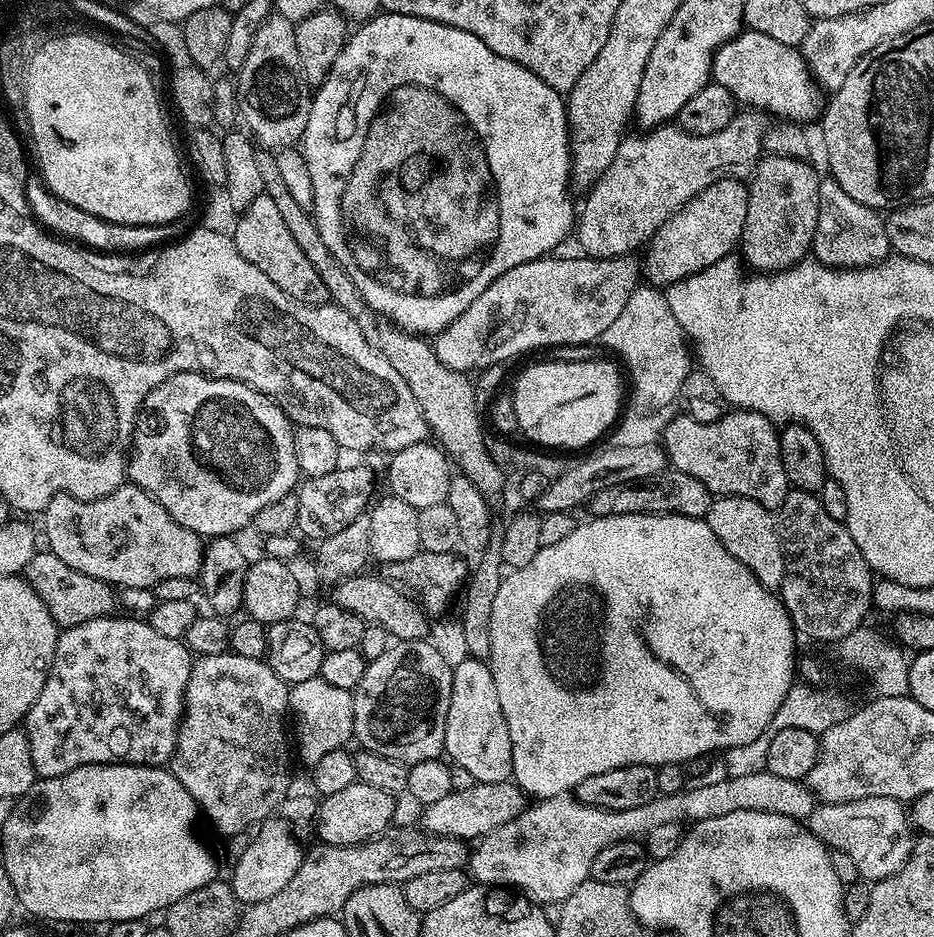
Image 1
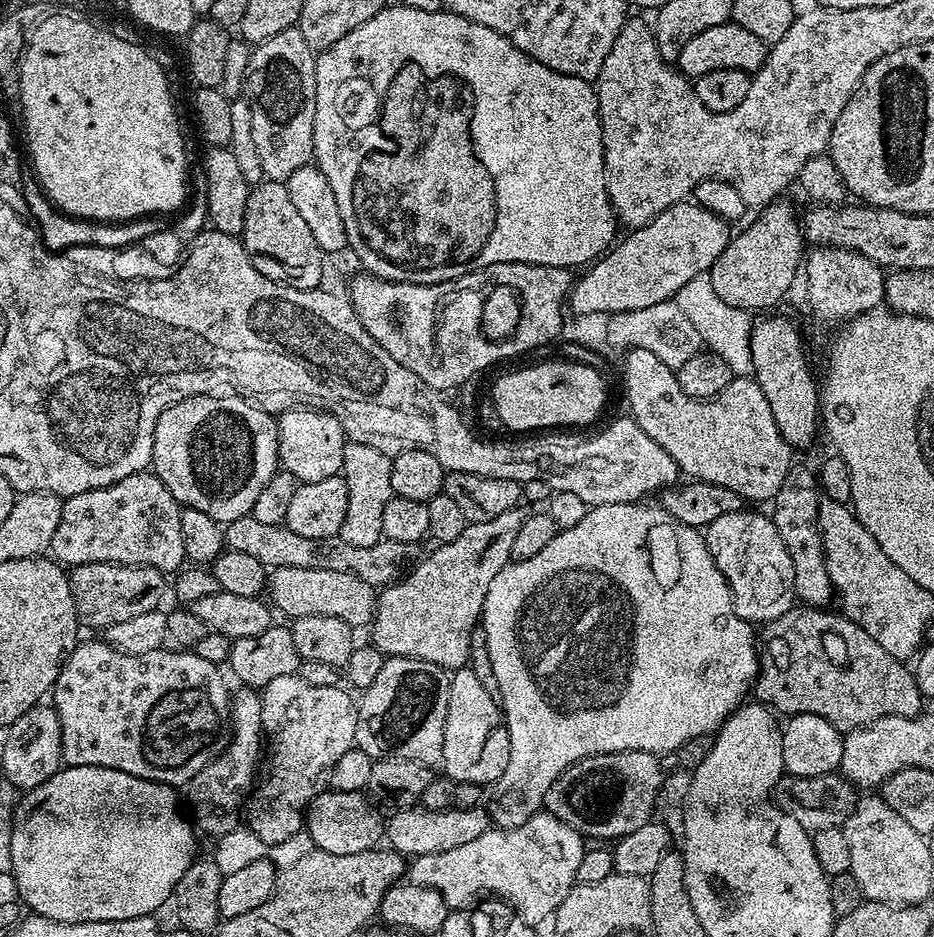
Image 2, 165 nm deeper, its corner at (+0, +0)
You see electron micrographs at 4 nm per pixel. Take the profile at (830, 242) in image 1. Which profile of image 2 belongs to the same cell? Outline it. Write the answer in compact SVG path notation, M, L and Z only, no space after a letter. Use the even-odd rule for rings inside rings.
M813 247L802 264L803 279L808 279L808 304L813 314L828 324L843 325L855 316L881 307L885 275L880 265L849 248Z

